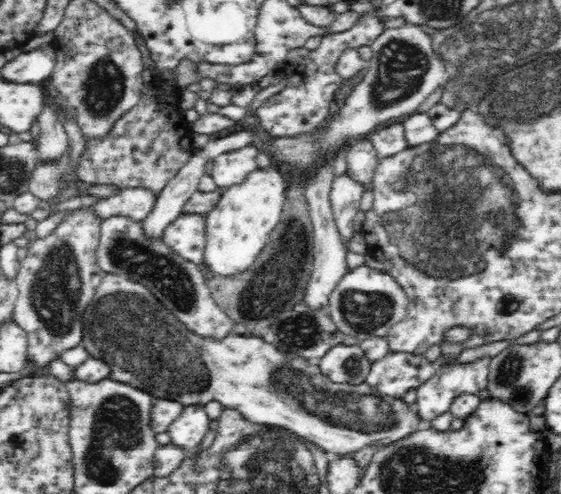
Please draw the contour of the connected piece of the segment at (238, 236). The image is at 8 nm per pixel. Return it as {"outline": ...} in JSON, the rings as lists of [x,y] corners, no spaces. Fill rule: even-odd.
{"outline":[[[276,165],[267,170],[250,172],[241,184],[224,188],[216,206],[206,215],[205,248],[203,260],[207,268],[219,277],[231,277],[233,274],[245,272],[256,261],[257,256],[269,240],[271,230],[282,214],[283,196],[285,196],[285,178],[281,176]]]}

